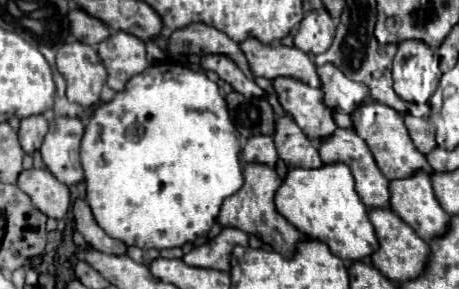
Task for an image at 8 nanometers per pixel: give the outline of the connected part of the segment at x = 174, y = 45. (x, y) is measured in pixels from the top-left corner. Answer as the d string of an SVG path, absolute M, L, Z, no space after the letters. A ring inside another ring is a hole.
M189 24L181 30L175 30L169 38L169 52L171 54L223 54L231 58L247 78L253 78L249 70L249 62L245 54L241 52L239 44L233 42L227 34L219 32L217 28L205 26L205 24Z

